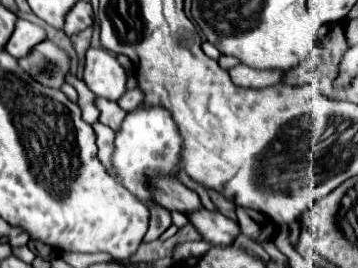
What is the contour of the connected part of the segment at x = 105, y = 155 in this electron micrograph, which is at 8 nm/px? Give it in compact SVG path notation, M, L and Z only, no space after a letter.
M96 122L92 128L94 128L96 136L98 136L98 140L96 140L98 158L106 166L106 170L110 170L110 154L114 152L114 130L110 130L108 126L104 126L100 122Z

